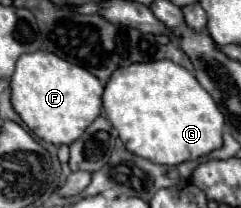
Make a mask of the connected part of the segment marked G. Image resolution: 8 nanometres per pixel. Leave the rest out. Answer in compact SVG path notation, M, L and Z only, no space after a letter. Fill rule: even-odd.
M170 59L116 69L104 87L102 109L128 151L162 165L194 161L222 145L224 115L218 105L190 71Z

